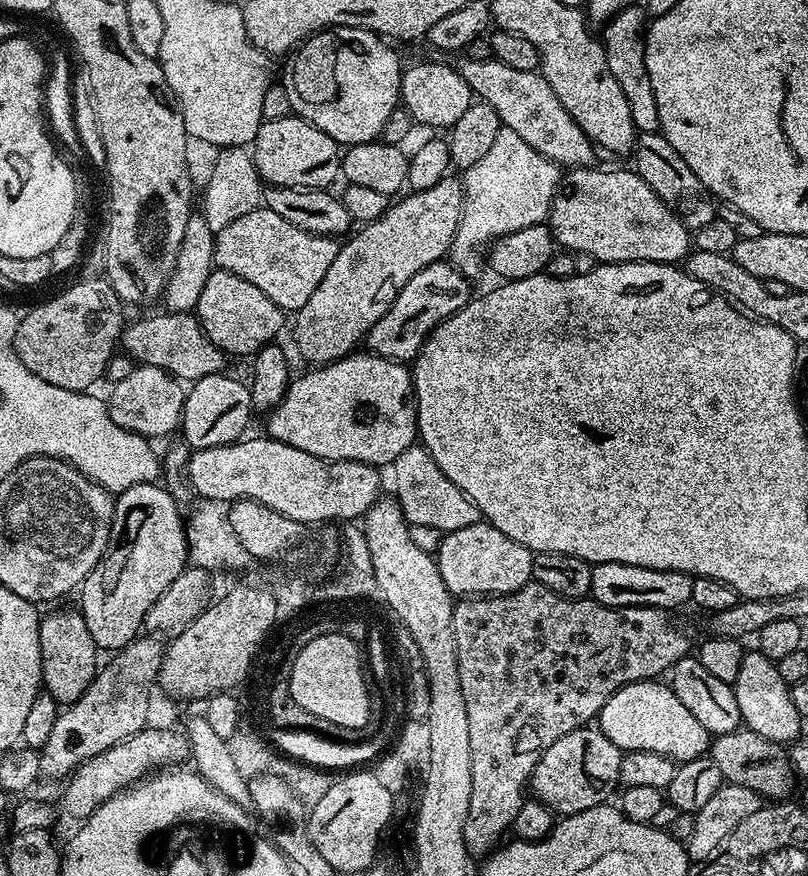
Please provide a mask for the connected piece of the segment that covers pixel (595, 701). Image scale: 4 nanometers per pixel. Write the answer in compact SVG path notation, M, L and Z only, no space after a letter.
M529 582L526 586L505 596L474 596L455 601L452 610L454 646L458 652L458 678L462 684L462 698L466 704L466 719L470 722L470 758L472 759L470 762L472 793L470 810L466 814L464 841L473 857L487 857L509 835L514 818L526 799L525 793L521 793L522 788L524 786L525 789L526 783L531 779L540 753L554 746L554 742L558 742L562 734L570 734L570 730L591 725L599 717L602 706L623 684L663 677L660 676L663 672L665 675L682 657L689 655L687 634L682 629L675 628L668 621L668 616L669 613L663 608L611 608L602 606L591 598L567 600L565 596L554 594L546 590L546 586L535 582Z

